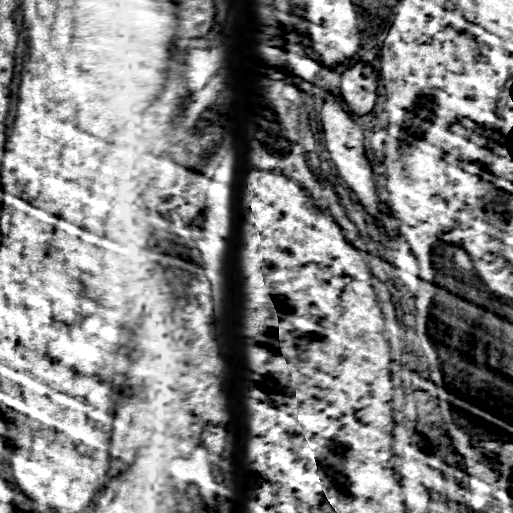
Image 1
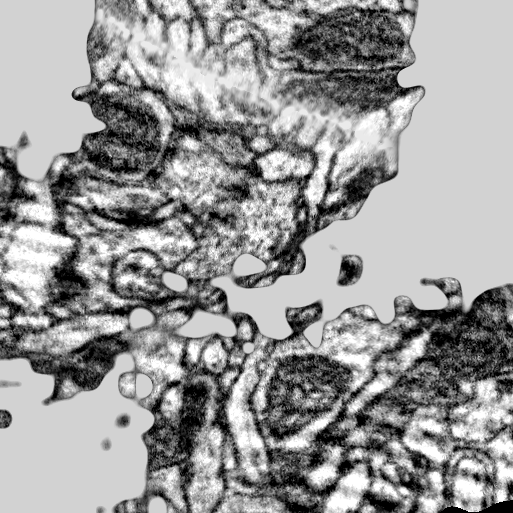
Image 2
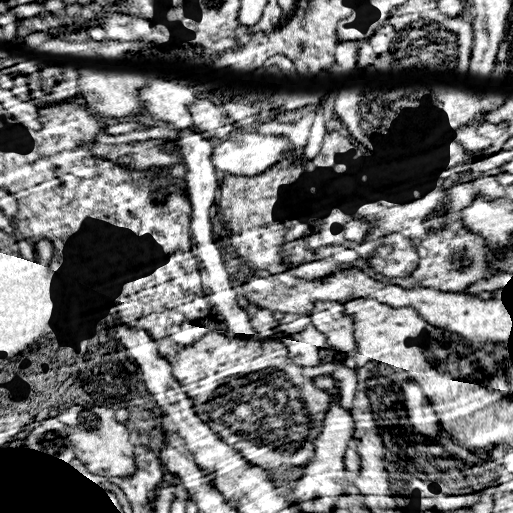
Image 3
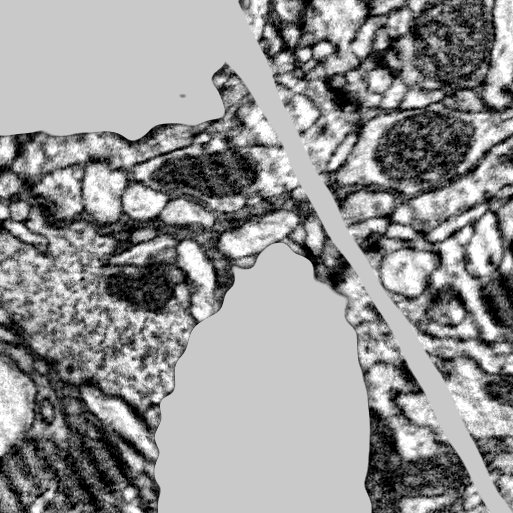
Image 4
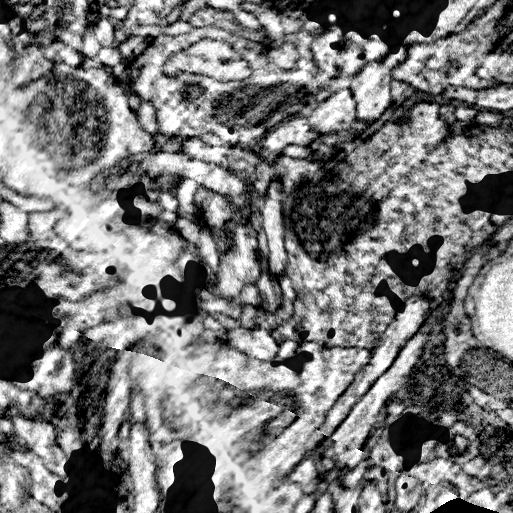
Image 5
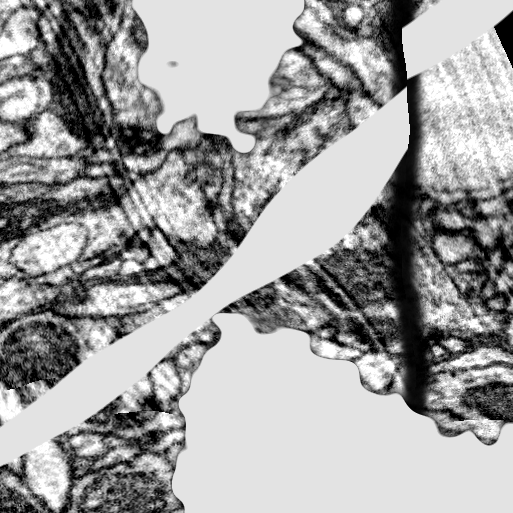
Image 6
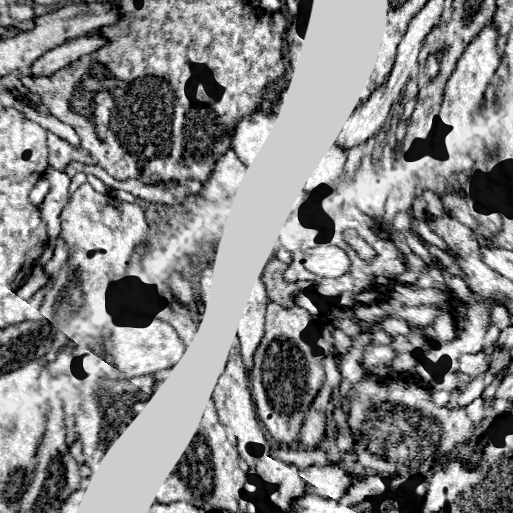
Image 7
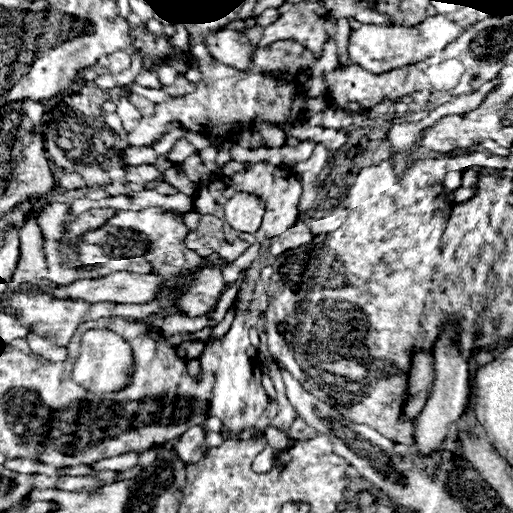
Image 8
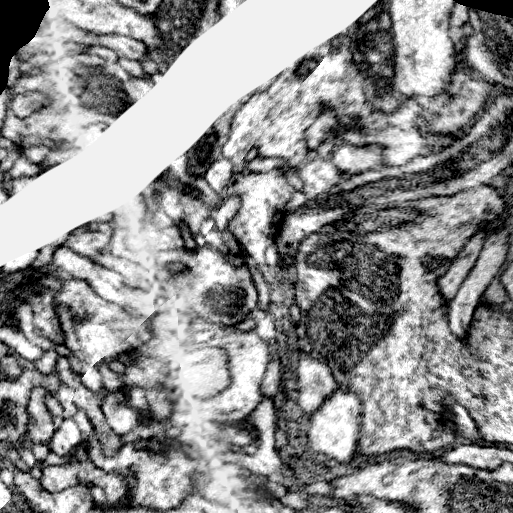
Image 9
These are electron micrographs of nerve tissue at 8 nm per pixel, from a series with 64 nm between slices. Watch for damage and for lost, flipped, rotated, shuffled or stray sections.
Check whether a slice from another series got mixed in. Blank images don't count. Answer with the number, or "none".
1

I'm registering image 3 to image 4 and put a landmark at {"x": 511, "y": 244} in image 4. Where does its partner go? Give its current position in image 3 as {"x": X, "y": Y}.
{"x": 470, "y": 212}

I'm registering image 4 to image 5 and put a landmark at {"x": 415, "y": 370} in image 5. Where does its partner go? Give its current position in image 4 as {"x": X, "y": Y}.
{"x": 102, "y": 450}

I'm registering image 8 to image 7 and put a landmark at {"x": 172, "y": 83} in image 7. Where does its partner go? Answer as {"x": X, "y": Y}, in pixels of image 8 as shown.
{"x": 360, "y": 303}

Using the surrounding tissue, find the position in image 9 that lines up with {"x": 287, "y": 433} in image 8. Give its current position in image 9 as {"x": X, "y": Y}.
{"x": 329, "y": 167}

